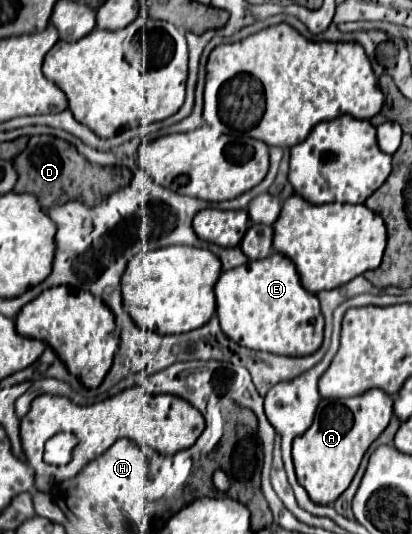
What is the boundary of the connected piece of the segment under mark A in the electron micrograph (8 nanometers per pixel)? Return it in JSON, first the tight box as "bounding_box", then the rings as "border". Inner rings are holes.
{"bounding_box":[293,389,393,505],"border":[[[369,389],[349,399],[319,403],[313,425],[293,441],[295,475],[313,503],[331,505],[349,487],[365,451],[383,433],[391,417],[393,399],[381,389]]]}

